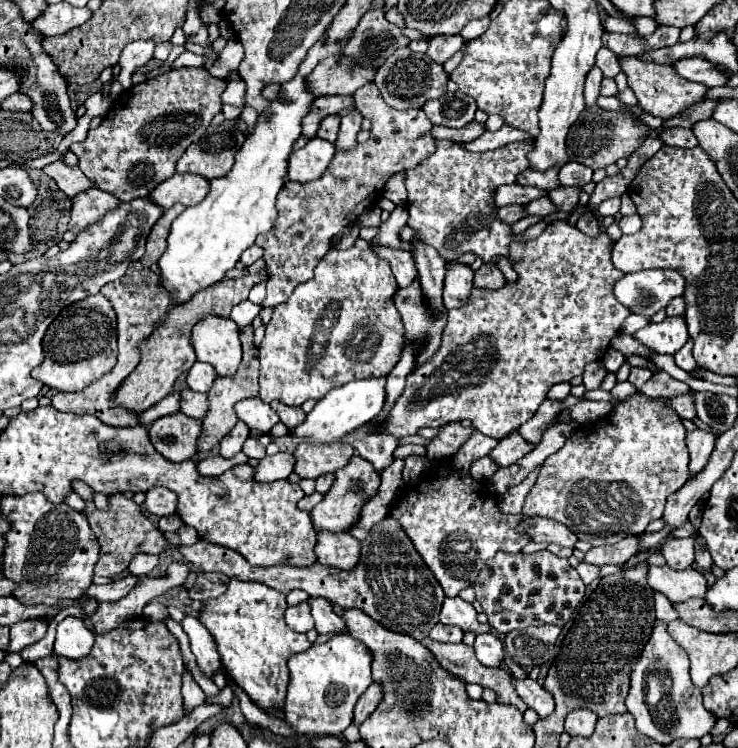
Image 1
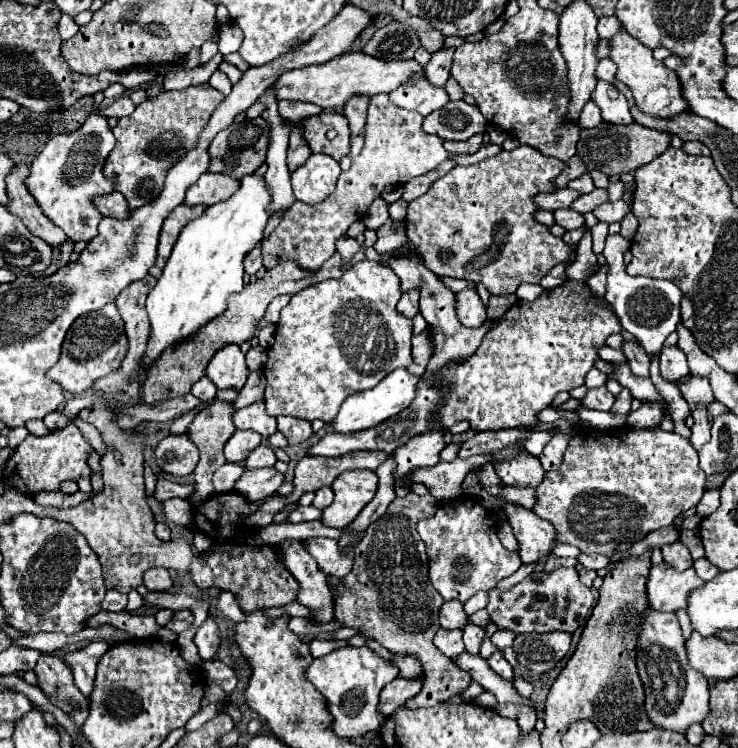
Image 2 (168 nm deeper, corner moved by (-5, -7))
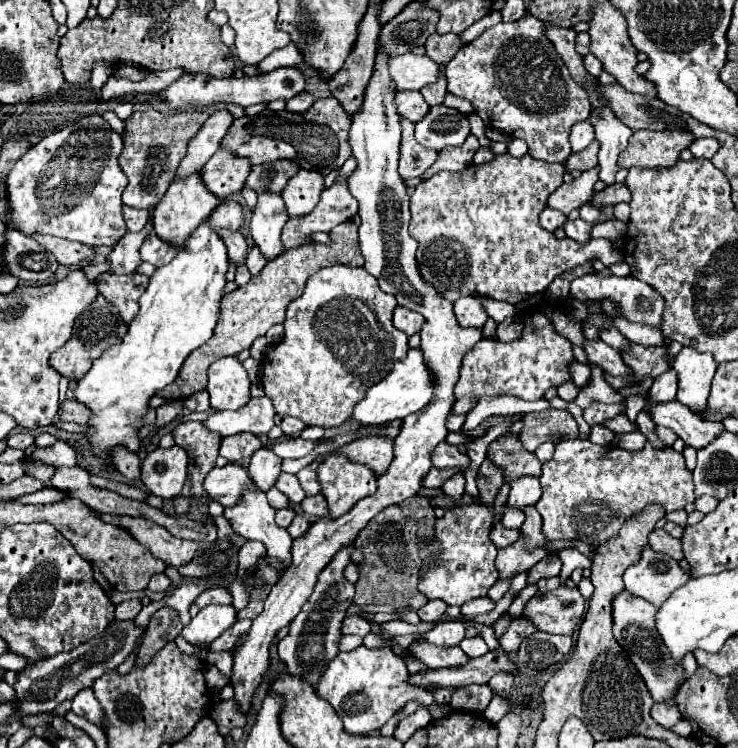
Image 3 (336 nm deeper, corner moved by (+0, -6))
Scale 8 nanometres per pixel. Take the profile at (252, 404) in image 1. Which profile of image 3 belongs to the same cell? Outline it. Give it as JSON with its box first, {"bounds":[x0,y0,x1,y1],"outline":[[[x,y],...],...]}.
{"bounds":[202,396,276,438],"outline":[[[262,396],[262,398],[252,398],[240,410],[212,412],[202,424],[224,438],[240,432],[250,432],[258,438],[264,438],[274,426],[274,416],[276,412],[274,412],[272,400],[268,396]]]}

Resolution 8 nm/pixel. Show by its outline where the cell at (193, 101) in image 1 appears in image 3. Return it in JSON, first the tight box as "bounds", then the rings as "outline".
{"bounds":[120,108,208,210],"outline":[[[152,108],[132,114],[126,122],[124,150],[120,154],[120,166],[130,180],[122,194],[126,206],[150,210],[162,200],[176,176],[182,156],[186,156],[188,142],[196,136],[206,118],[208,114],[166,114]]]}

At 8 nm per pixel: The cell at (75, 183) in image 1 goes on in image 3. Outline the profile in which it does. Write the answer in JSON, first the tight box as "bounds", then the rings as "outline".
{"bounds":[124,206,150,232],"outline":[[[124,206],[124,218],[126,218],[126,226],[132,232],[140,232],[146,222],[150,220],[150,212],[148,210],[136,210],[130,206]]]}

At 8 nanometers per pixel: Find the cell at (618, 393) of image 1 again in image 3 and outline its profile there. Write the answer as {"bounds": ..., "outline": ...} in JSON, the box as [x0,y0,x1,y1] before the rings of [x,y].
{"bounds":[636,410,666,449],"outline":[[[642,410],[640,414],[638,414],[638,418],[636,419],[637,425],[640,431],[646,436],[647,440],[658,449],[662,449],[666,446],[664,442],[662,442],[655,434],[654,430],[656,425],[653,423],[651,417]]]}

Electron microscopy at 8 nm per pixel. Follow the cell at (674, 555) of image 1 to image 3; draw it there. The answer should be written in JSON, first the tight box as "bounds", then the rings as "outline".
{"bounds":[648,528,684,560],"outline":[[[656,528],[650,532],[648,536],[648,544],[656,550],[656,552],[662,552],[662,554],[668,554],[676,560],[682,560],[684,554],[682,554],[682,544],[678,538],[672,538],[664,528]]]}

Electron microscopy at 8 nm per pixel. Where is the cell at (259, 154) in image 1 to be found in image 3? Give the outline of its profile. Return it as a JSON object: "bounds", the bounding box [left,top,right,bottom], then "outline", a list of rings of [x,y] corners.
{"bounds":[74,202,244,472],"outline":[[[226,202],[220,204],[208,220],[204,220],[186,240],[186,248],[168,264],[162,268],[156,268],[156,272],[150,276],[150,284],[146,292],[140,296],[140,310],[134,316],[134,320],[128,324],[128,332],[122,338],[120,344],[110,346],[100,358],[94,360],[92,368],[78,380],[74,388],[74,400],[84,404],[90,410],[88,418],[88,428],[86,428],[86,442],[92,450],[92,456],[100,464],[104,472],[110,470],[112,466],[112,450],[116,446],[126,448],[128,452],[138,454],[144,446],[144,440],[140,438],[140,428],[142,418],[148,412],[148,402],[152,396],[172,384],[184,364],[184,360],[190,356],[192,350],[200,348],[206,340],[210,340],[218,314],[220,314],[220,300],[222,300],[222,288],[226,286],[224,274],[228,270],[228,252],[226,246],[222,244],[218,230],[220,228],[230,228],[230,230],[240,230],[244,222],[242,216],[242,206],[236,202]]]}

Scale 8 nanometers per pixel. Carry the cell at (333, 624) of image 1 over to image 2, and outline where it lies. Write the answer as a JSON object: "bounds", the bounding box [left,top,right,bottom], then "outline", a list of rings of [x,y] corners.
{"bounds":[281,541,333,623],"outline":[[[299,541],[281,543],[281,551],[287,569],[301,585],[297,601],[311,609],[311,619],[315,623],[331,623],[333,595],[327,589],[327,575],[317,567],[315,559]]]}

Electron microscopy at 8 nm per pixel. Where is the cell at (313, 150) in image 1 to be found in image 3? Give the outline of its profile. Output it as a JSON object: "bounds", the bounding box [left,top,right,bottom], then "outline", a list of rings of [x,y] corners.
{"bounds":[282,170,324,218],"outline":[[[300,170],[282,190],[282,200],[290,218],[306,216],[318,204],[324,190],[324,176],[314,170]]]}

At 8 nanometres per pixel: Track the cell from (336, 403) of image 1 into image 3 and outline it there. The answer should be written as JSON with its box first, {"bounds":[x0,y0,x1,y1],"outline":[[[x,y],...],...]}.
{"bounds":[352,350,434,426],"outline":[[[408,350],[406,358],[398,360],[394,364],[394,370],[380,384],[372,386],[366,392],[366,398],[354,406],[352,418],[362,422],[364,426],[384,424],[384,422],[390,422],[396,418],[406,418],[408,414],[418,412],[420,408],[424,408],[430,402],[432,386],[434,386],[434,376],[432,376],[428,364],[424,362],[422,350]]]}

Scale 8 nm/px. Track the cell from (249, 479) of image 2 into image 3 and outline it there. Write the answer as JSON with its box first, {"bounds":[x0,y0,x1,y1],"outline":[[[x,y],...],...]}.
{"bounds":[202,462,252,506],"outline":[[[228,462],[224,468],[212,468],[202,484],[210,500],[220,502],[222,506],[232,506],[240,500],[244,488],[248,488],[252,480],[246,468]]]}

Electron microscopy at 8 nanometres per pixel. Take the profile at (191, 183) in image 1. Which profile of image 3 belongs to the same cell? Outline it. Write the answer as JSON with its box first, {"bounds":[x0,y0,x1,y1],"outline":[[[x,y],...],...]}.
{"bounds":[202,148,250,198],"outline":[[[220,148],[202,168],[204,184],[218,198],[226,198],[230,194],[240,192],[248,174],[250,160],[234,156],[234,152],[226,152],[224,148]]]}

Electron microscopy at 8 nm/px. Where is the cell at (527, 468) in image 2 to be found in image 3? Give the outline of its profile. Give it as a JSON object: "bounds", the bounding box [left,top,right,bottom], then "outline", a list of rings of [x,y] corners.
{"bounds":[508,476,540,510],"outline":[[[524,476],[510,486],[508,506],[524,510],[526,506],[534,506],[540,500],[540,482],[538,478]]]}

